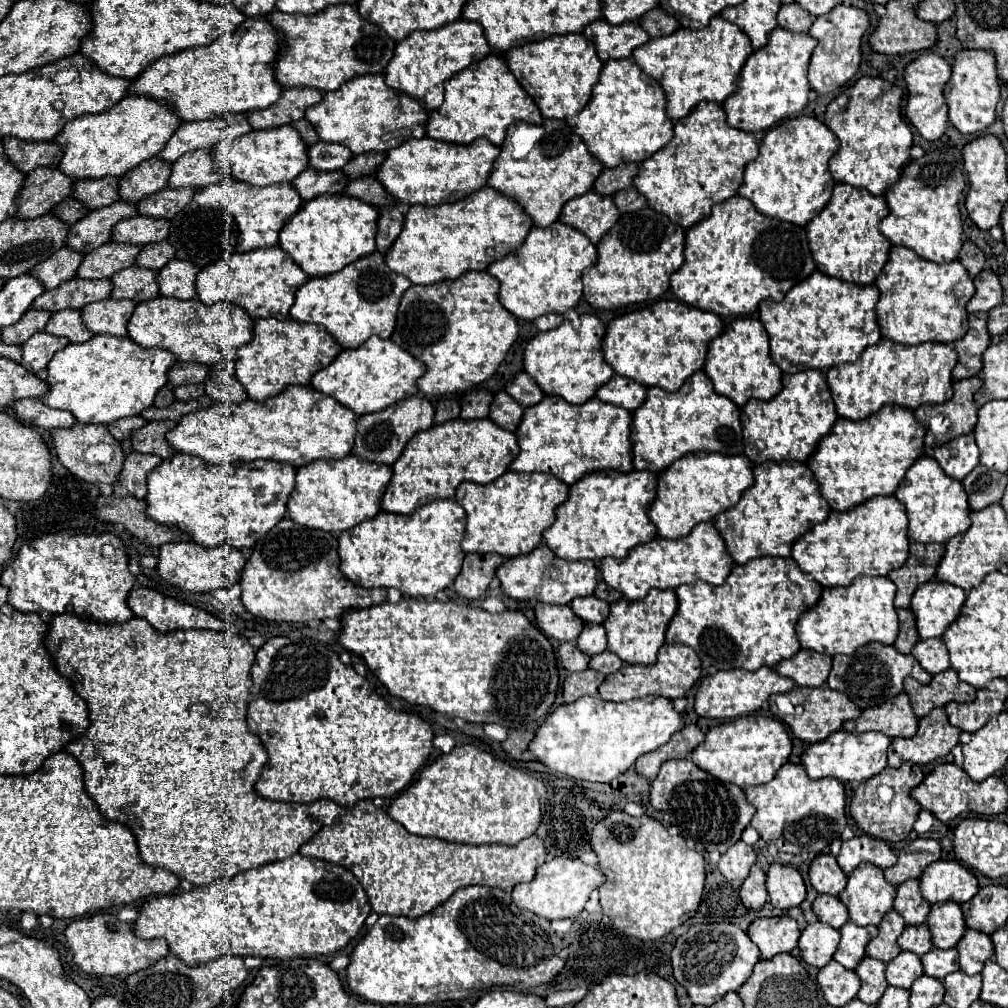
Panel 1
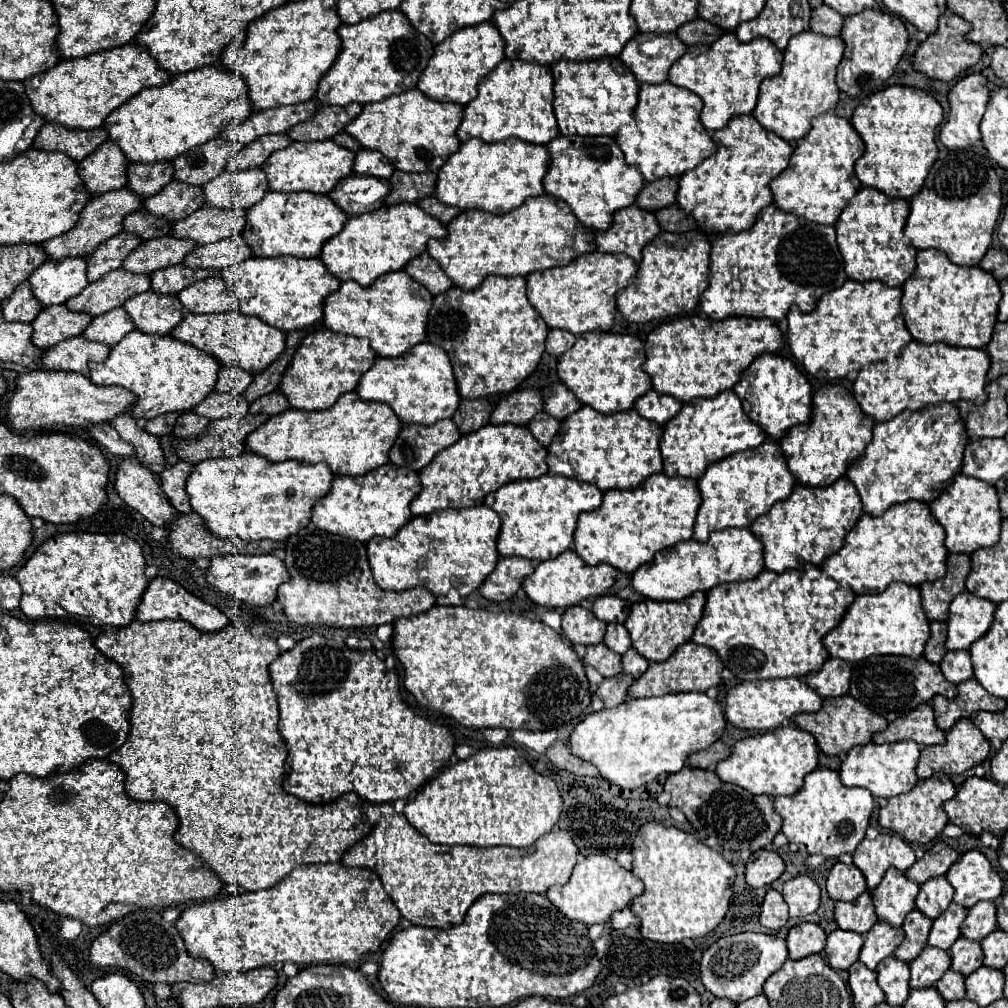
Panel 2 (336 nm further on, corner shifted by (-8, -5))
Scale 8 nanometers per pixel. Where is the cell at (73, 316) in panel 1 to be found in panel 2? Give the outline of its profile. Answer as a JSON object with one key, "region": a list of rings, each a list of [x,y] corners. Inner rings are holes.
{"region":[[[114,308],[110,312],[94,316],[82,336],[92,342],[104,342],[106,346],[114,346],[132,330],[134,322],[128,320],[128,314],[122,308]]]}

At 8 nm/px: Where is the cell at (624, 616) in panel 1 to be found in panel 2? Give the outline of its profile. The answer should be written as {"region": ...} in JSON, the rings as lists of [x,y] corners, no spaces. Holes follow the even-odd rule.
{"region":[[[700,592],[692,594],[684,600],[678,602],[658,602],[658,600],[642,600],[632,604],[630,616],[626,618],[624,626],[632,638],[632,648],[644,656],[648,662],[664,662],[672,656],[672,652],[690,640],[694,626],[698,624],[698,620],[702,618],[702,610],[704,610],[704,602],[706,602],[706,594]]]}

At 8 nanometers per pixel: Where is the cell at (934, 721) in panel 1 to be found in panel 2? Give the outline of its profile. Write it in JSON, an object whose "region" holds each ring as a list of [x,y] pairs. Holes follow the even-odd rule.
{"region":[[[960,718],[948,732],[946,732],[946,742],[940,746],[924,746],[920,752],[920,760],[916,766],[916,776],[918,778],[930,778],[936,772],[954,776],[960,774],[972,766],[978,766],[986,760],[990,752],[990,742],[982,736],[982,732],[972,724],[968,718]]]}

